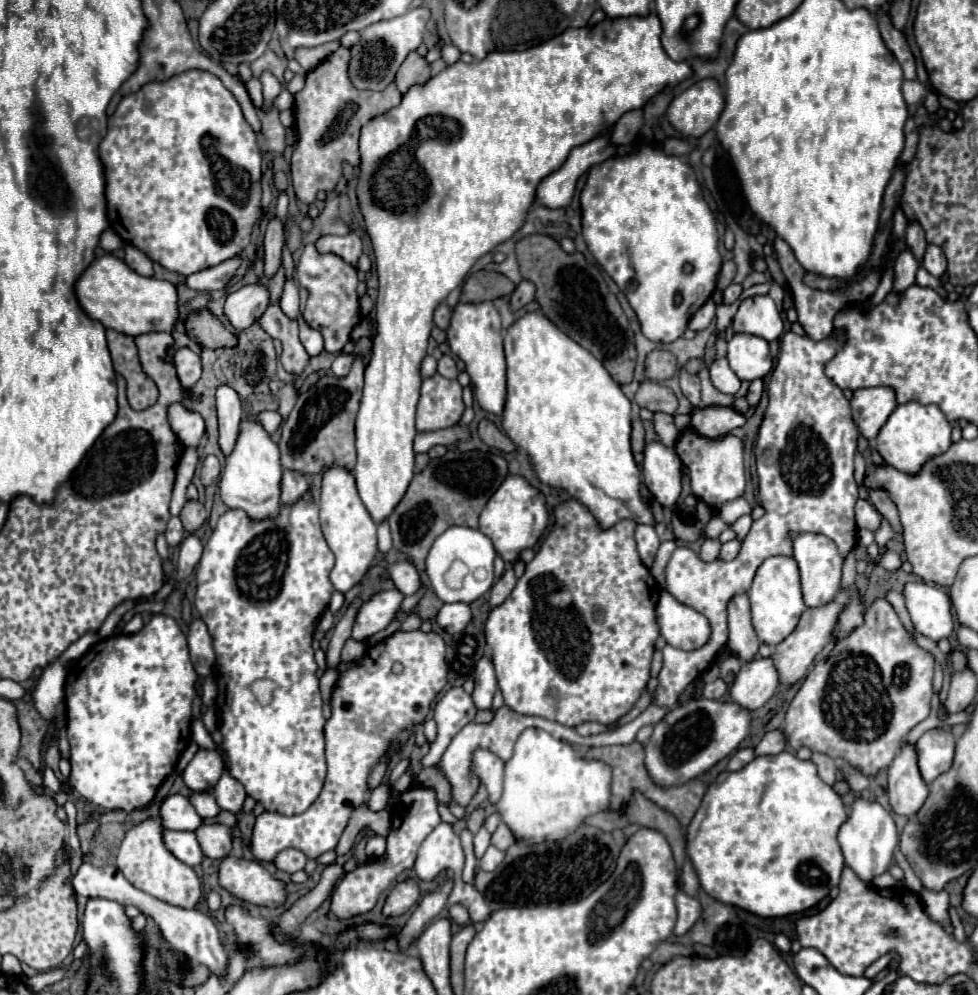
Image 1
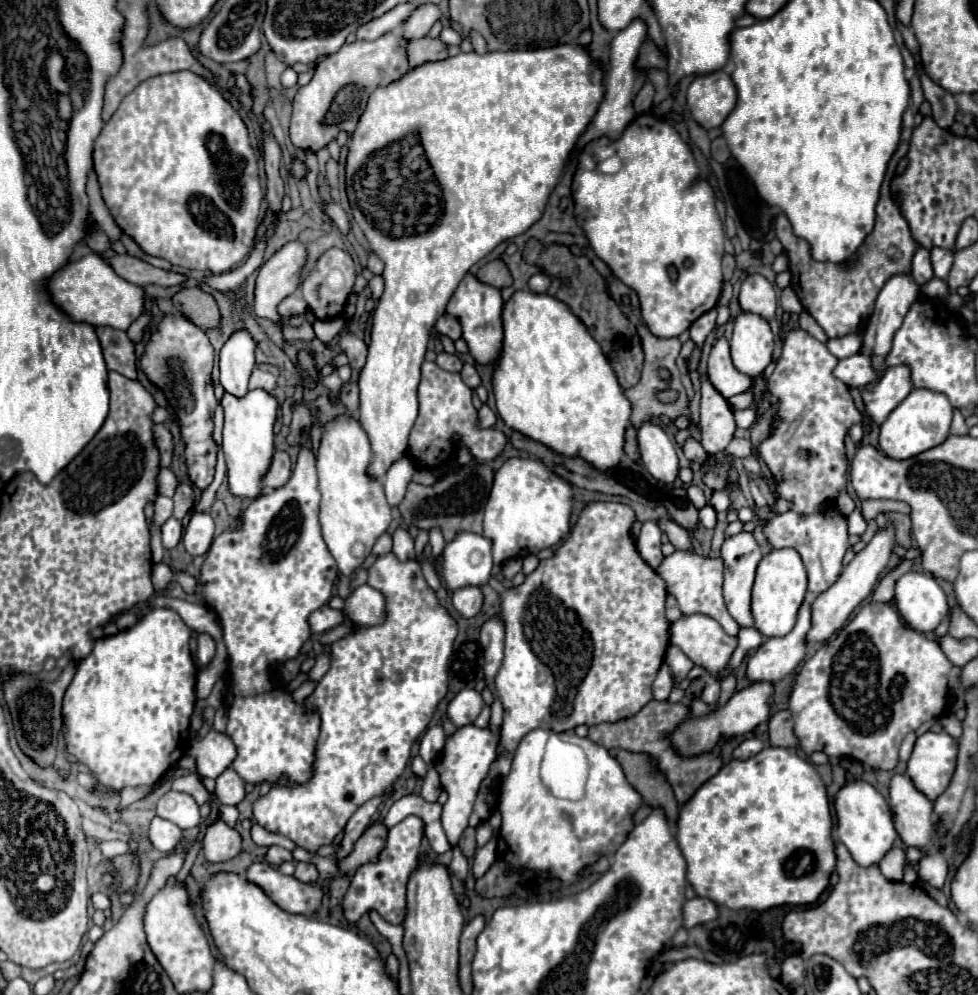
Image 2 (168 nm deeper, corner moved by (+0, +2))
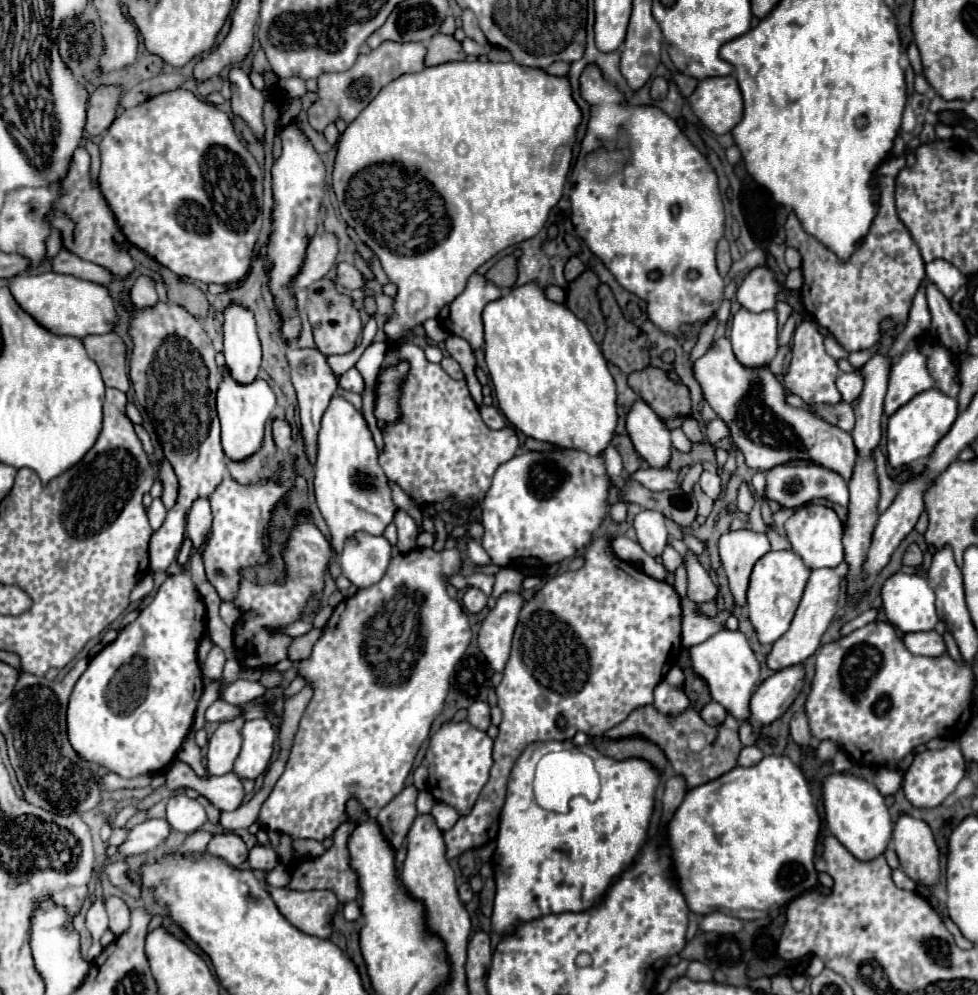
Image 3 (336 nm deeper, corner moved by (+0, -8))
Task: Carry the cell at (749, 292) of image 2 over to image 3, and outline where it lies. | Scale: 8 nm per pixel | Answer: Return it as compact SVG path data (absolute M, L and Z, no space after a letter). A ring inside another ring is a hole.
M757 266L745 276L743 284L739 286L737 300L751 312L763 312L775 308L779 290L781 284L777 282L775 272L767 266Z

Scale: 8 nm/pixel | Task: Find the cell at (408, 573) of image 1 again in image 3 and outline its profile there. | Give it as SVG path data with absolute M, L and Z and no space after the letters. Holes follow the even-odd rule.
M397 510L395 512L395 526L397 526L397 534L399 534L399 542L397 542L397 548L401 552L409 552L413 548L417 548L415 544L415 538L419 534L419 528L415 524L415 520L405 512L405 510Z

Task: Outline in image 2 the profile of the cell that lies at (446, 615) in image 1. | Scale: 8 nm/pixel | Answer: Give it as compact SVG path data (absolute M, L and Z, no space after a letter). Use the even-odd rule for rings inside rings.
M461 588L453 592L453 608L461 618L473 618L483 604L483 594L479 588Z

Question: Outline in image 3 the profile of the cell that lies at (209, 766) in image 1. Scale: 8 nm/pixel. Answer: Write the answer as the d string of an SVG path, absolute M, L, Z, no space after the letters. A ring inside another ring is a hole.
M243 714L233 720L225 720L209 738L207 770L213 776L221 776L233 770L233 762L241 750L241 726L245 724Z

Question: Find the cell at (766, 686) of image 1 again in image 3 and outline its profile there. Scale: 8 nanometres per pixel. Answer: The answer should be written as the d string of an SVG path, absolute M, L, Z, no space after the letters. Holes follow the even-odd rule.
M841 562L833 570L829 570L829 568L811 570L811 578L807 582L801 604L795 612L795 618L793 618L789 630L773 644L773 650L767 658L767 664L769 664L771 670L781 670L781 668L787 668L791 664L799 664L799 662L807 660L817 650L823 632L829 628L829 624L831 624L831 620L837 612L839 588L841 588L841 580L847 576L847 570L849 570L849 566L845 562Z

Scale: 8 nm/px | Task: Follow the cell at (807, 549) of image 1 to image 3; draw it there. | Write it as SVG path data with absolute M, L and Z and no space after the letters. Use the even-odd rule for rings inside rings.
M807 504L795 510L795 514L785 522L787 538L793 544L793 552L797 552L807 568L833 568L843 562L843 522L837 512L823 504Z

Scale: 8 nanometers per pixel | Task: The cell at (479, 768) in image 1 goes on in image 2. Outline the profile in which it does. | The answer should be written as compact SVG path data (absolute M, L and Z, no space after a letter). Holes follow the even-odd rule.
M473 724L469 726L463 726L461 730L457 730L451 738L447 738L445 742L445 750L443 750L443 756L439 758L437 762L437 772L441 776L441 784L443 784L443 790L449 796L449 804L445 802L443 804L443 816L441 816L441 822L443 822L443 830L449 838L449 842L455 846L469 822L469 816L471 816L471 810L473 810L473 802L477 798L477 792L481 788L481 782L489 776L489 770L491 770L491 764L495 762L497 758L497 736L491 732L491 730L481 730L481 728L475 728Z

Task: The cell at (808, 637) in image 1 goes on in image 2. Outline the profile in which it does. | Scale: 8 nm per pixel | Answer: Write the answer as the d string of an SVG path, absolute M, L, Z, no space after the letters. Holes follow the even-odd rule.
M889 524L885 530L879 530L873 536L873 540L867 544L865 550L855 554L855 558L841 572L839 580L829 590L821 592L811 602L811 628L809 628L807 638L805 638L807 642L827 642L837 630L841 630L845 626L845 622L849 620L851 612L873 592L875 584L879 582L879 574L883 572L883 568L889 562L893 544L895 544L895 532L893 532L893 528Z

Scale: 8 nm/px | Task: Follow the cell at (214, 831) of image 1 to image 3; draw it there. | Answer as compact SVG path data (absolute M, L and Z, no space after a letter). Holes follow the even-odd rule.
M223 832L223 834L215 834L207 846L207 852L213 856L219 856L223 860L227 860L231 866L239 868L245 860L247 860L247 846L245 842L233 834L233 832Z

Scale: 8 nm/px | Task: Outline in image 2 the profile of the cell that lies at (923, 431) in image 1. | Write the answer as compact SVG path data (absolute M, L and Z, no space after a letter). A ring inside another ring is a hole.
M911 390L911 394L881 424L879 446L893 460L913 458L947 440L951 418L953 418L953 406L949 404L945 394L937 394L931 390Z

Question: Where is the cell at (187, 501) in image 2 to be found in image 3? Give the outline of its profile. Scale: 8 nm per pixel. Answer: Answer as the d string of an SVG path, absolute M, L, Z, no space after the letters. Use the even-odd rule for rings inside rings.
M161 460L159 480L163 484L161 500L163 500L165 508L171 508L175 504L175 498L177 498L177 492L179 492L179 482L177 482L177 476L175 476L175 472L173 472L173 468L171 468L171 464L167 460Z

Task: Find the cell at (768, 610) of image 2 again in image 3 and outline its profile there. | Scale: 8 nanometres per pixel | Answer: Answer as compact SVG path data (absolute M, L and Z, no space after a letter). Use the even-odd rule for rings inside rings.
M771 550L755 562L745 600L749 620L755 626L761 644L773 644L789 630L789 624L795 616L805 584L809 580L809 572L811 570L801 562L801 556L795 554L793 550L781 550L781 552Z

